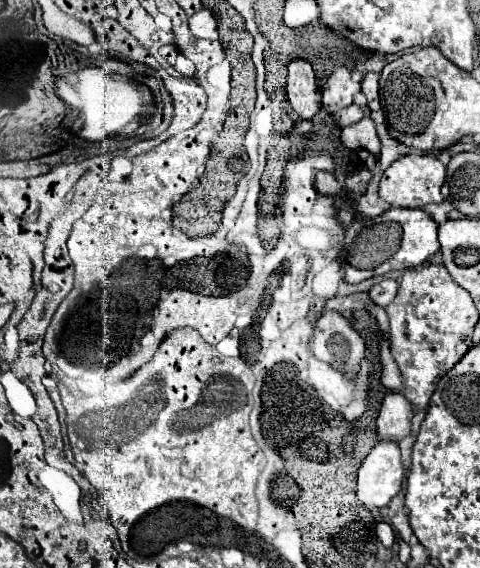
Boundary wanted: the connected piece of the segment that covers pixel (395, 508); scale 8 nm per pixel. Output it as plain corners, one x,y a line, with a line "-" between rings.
399,494
399,498
395,498
389,504
389,518
391,518
391,526
395,528
395,532
401,534
403,542
409,544
409,538
413,536
413,532
411,532
411,526
409,526
409,516
407,516
407,510
405,510
405,496
403,494

